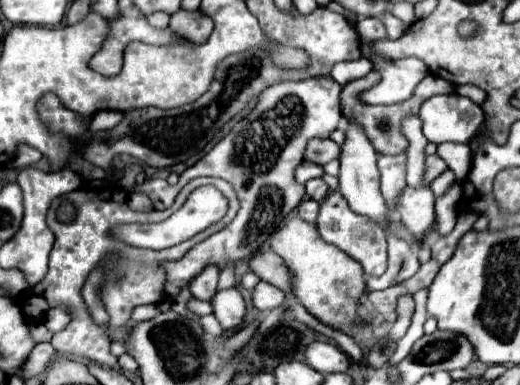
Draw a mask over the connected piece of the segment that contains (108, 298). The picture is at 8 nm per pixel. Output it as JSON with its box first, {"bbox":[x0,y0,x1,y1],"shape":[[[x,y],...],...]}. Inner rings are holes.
{"bbox":[17,177,239,368],"shape":[[[199,177],[191,180],[179,192],[179,196],[175,199],[175,204],[163,211],[156,210],[156,216],[133,212],[127,206],[127,194],[119,186],[101,188],[97,192],[89,192],[89,190],[83,188],[83,190],[63,194],[63,196],[53,200],[53,204],[49,208],[49,214],[47,214],[47,224],[55,234],[55,244],[53,244],[53,250],[49,254],[49,274],[37,286],[29,286],[17,298],[17,304],[21,306],[23,314],[29,320],[43,320],[43,314],[51,306],[65,306],[69,310],[69,314],[71,314],[71,322],[63,332],[53,334],[51,344],[65,344],[65,354],[77,354],[77,356],[83,356],[83,358],[87,358],[91,362],[97,362],[101,366],[111,366],[113,368],[113,366],[117,366],[117,358],[111,356],[111,352],[109,352],[111,342],[109,342],[105,330],[101,330],[99,326],[95,326],[91,322],[91,316],[87,314],[87,306],[85,306],[83,296],[81,296],[81,288],[83,288],[87,276],[99,266],[103,266],[105,274],[109,274],[107,282],[111,282],[111,284],[105,284],[101,289],[100,295],[107,314],[111,316],[111,328],[119,328],[119,326],[129,322],[131,310],[135,306],[139,306],[139,304],[157,304],[157,302],[163,302],[167,298],[163,294],[163,270],[159,270],[159,262],[161,260],[181,258],[193,244],[201,242],[203,238],[207,238],[207,236],[211,236],[211,234],[215,234],[219,230],[223,230],[235,218],[237,210],[239,210],[239,200],[237,200],[235,190],[231,188],[231,184],[227,184],[227,182],[219,180],[219,178],[210,177]],[[207,184],[211,184],[217,190],[221,190],[223,196],[229,200],[227,216],[223,216],[223,220],[219,220],[219,224],[209,226],[209,230],[203,230],[197,236],[193,236],[193,238],[189,238],[189,240],[185,240],[185,242],[181,242],[181,244],[177,244],[173,248],[165,248],[165,250],[133,248],[133,246],[127,246],[127,244],[123,244],[119,240],[109,238],[109,234],[107,234],[109,228],[115,226],[115,224],[121,224],[121,222],[139,222],[139,224],[163,222],[165,218],[171,216],[185,204],[187,196],[193,190]],[[63,202],[69,202],[75,208],[75,220],[71,220],[71,222],[59,222],[57,220],[57,204],[63,204]],[[113,268],[121,268],[121,274],[123,274],[121,278],[123,280],[115,278]]]}

